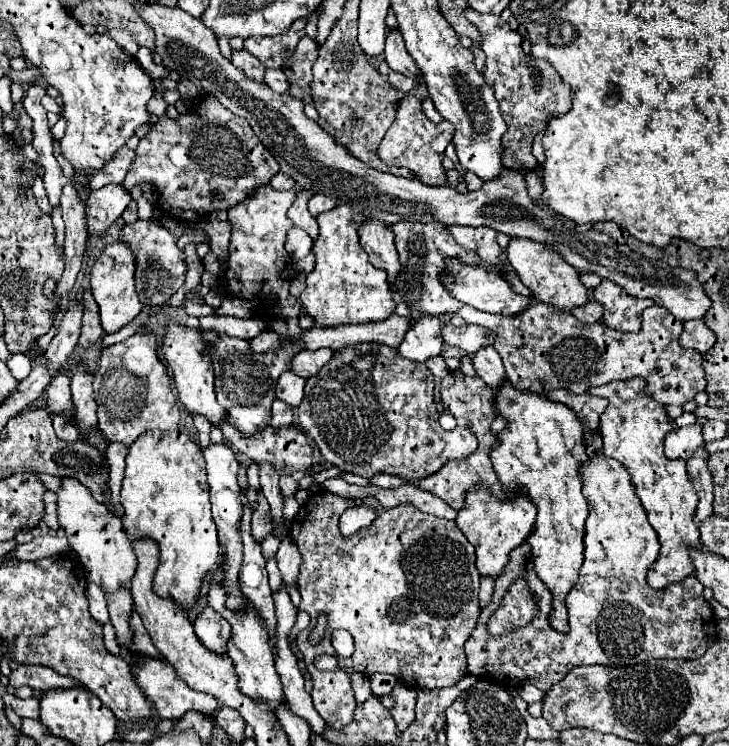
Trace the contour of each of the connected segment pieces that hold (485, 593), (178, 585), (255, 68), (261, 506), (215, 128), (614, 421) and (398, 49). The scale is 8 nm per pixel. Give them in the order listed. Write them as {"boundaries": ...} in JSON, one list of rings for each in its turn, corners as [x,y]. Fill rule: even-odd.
{"boundaries":[[[[484,575],[482,577],[482,587],[480,587],[480,607],[486,607],[490,597],[492,597],[492,591],[494,591],[494,579]]],[[[178,431],[142,433],[128,447],[120,503],[124,507],[122,525],[130,541],[152,537],[160,545],[154,591],[160,597],[174,597],[182,609],[190,609],[204,575],[218,563],[220,555],[202,449],[188,435],[180,437]]],[[[234,51],[234,53],[232,53],[232,63],[238,65],[238,69],[242,69],[242,71],[246,73],[246,77],[250,77],[250,79],[266,85],[266,83],[264,83],[266,67],[264,67],[254,55],[250,55],[248,51]]],[[[262,489],[256,491],[256,511],[252,515],[252,535],[256,541],[262,541],[262,537],[266,537],[272,531],[272,517],[270,517],[270,505],[266,501],[266,497],[262,497]]],[[[200,95],[188,113],[178,115],[178,119],[170,119],[166,115],[160,117],[154,129],[144,139],[140,139],[134,165],[122,185],[126,191],[132,191],[138,183],[146,181],[154,185],[154,189],[158,191],[158,205],[164,211],[164,215],[182,221],[198,221],[216,209],[228,209],[240,203],[242,199],[246,199],[248,191],[270,183],[278,169],[280,167],[276,159],[260,143],[260,139],[254,135],[246,119],[230,113],[214,95]],[[214,191],[220,193],[218,201],[212,199]]],[[[634,377],[632,381],[615,381],[610,387],[604,386],[602,395],[610,405],[600,417],[600,435],[604,439],[604,453],[628,467],[636,495],[646,509],[650,525],[658,533],[662,547],[648,573],[648,583],[654,589],[662,589],[668,583],[682,581],[694,571],[688,557],[688,547],[702,547],[698,527],[694,525],[698,493],[692,485],[686,461],[668,459],[664,455],[664,437],[676,431],[676,425],[670,421],[664,405],[658,405],[654,397],[646,397],[646,393],[642,393],[644,385],[646,381],[642,381],[642,377]]],[[[388,29],[384,61],[390,65],[390,69],[404,73],[404,75],[418,75],[420,73],[418,67],[414,65],[414,59],[406,53],[402,33],[398,29]]]]}

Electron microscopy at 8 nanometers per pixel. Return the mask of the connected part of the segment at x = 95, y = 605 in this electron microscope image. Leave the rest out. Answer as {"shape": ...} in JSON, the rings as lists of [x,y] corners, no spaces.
{"shape":[[[88,581],[88,601],[90,601],[90,615],[100,623],[104,625],[108,621],[108,609],[106,609],[106,599],[104,599],[104,593],[98,585],[94,585],[92,581]]]}

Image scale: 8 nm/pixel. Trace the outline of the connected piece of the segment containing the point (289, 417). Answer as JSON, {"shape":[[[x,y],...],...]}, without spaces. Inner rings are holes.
{"shape":[[[274,399],[272,403],[272,419],[270,419],[270,427],[286,427],[292,425],[294,421],[294,413],[292,407],[286,405],[282,399]]]}

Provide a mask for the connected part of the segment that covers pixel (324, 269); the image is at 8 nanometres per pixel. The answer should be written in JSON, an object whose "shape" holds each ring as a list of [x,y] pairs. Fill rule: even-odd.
{"shape":[[[340,205],[330,213],[320,213],[316,221],[320,225],[320,235],[312,247],[316,263],[314,271],[306,275],[306,289],[300,295],[306,313],[314,315],[316,323],[330,327],[390,317],[390,313],[394,313],[394,299],[386,281],[386,271],[376,269],[360,245],[358,229],[366,219],[348,205]]]}

